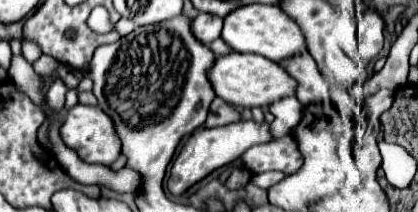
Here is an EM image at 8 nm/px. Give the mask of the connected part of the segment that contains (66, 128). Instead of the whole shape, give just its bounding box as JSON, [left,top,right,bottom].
[61,105,119,165]

